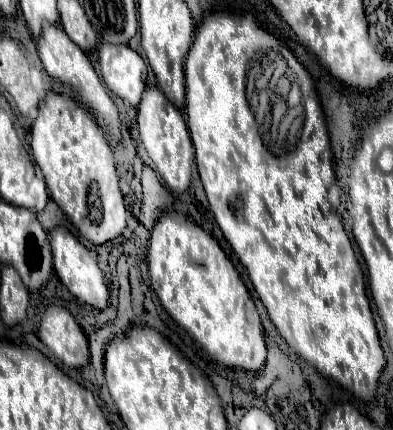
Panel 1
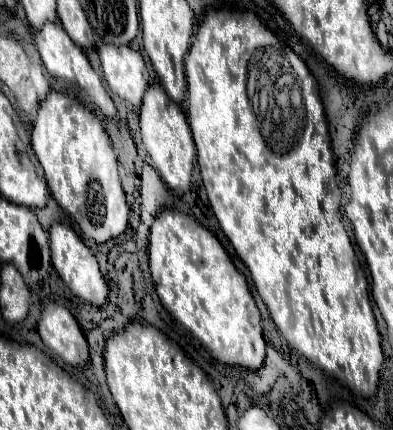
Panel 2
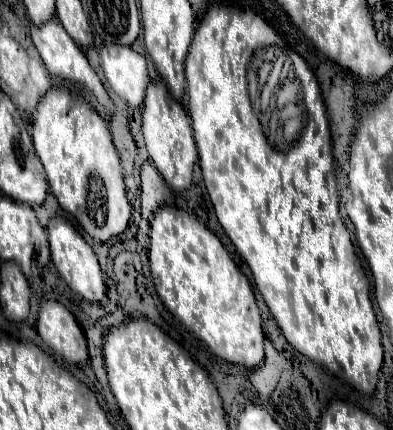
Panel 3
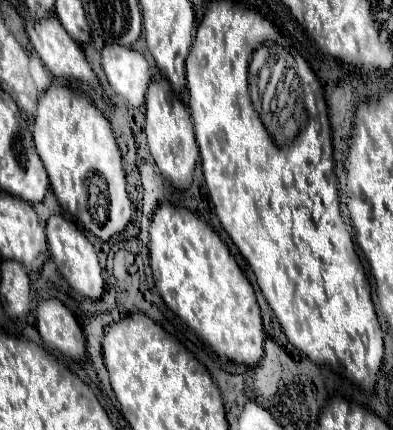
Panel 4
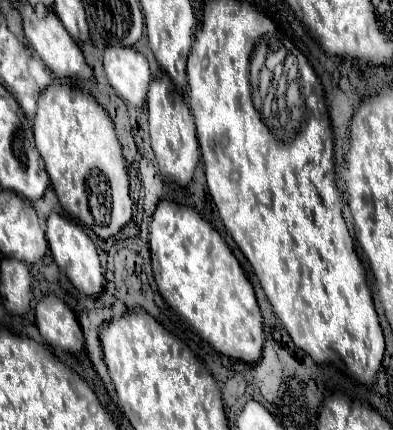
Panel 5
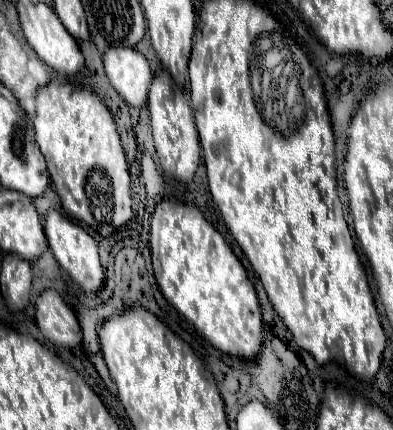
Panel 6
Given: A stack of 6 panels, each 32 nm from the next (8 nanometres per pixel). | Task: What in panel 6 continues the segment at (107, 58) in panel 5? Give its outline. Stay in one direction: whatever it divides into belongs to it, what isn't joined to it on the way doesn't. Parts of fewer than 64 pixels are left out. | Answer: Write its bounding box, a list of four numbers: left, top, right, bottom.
[104,48,152,108]

